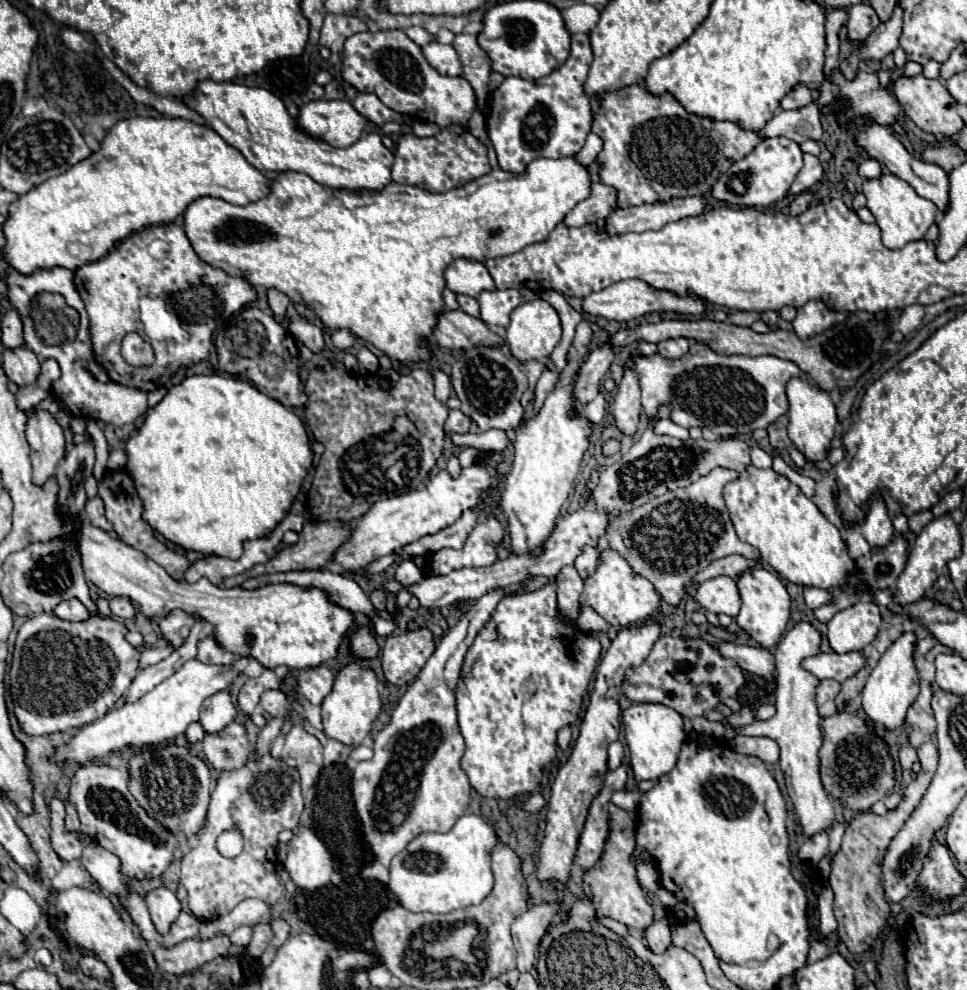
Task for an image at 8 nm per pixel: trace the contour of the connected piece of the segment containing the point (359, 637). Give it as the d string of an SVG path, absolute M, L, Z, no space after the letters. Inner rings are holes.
M357 629L351 637L351 653L361 659L373 659L379 653L379 645L367 629Z

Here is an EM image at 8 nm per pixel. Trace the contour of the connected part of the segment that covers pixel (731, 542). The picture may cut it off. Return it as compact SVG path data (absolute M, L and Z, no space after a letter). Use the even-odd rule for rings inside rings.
M717 467L709 475L691 483L689 487L675 489L661 497L655 497L653 501L629 513L611 515L603 537L597 539L597 545L595 547L585 545L581 555L575 559L577 573L583 579L587 579L589 575L595 573L599 565L601 559L599 549L613 549L619 551L621 557L625 557L635 575L643 575L655 585L663 601L679 605L685 597L685 589L691 577L701 569L705 569L713 559L739 553L747 559L757 561L759 551L735 535L729 511L721 501L721 489L725 487L725 483L737 477L739 477L737 471Z

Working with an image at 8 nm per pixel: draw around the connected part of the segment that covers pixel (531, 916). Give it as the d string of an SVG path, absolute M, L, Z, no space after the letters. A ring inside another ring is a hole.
M543 903L543 905L527 909L521 917L515 919L515 923L511 927L511 935L515 939L517 969L521 973L531 971L533 961L535 961L535 953L539 949L539 943L541 943L545 931L551 925L553 915L555 915L555 905Z

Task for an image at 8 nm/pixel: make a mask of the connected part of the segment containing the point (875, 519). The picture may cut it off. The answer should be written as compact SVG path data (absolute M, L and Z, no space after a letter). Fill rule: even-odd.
M873 499L869 515L865 517L865 521L861 523L861 535L867 539L867 543L871 547L885 547L889 545L889 541L893 539L893 525L891 519L887 515L885 503L879 499Z

